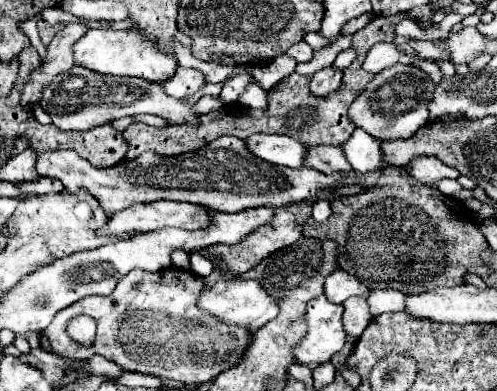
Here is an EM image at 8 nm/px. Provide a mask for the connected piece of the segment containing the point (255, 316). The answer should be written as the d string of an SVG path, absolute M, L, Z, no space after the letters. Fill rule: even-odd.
M236 277L226 279L226 281L222 279L214 287L202 291L196 305L202 311L216 317L220 323L226 323L228 327L242 327L242 329L248 329L252 333L258 331L260 327L264 327L268 321L272 321L278 315L276 301L270 295L266 295L266 291L262 291L258 281L240 281Z

